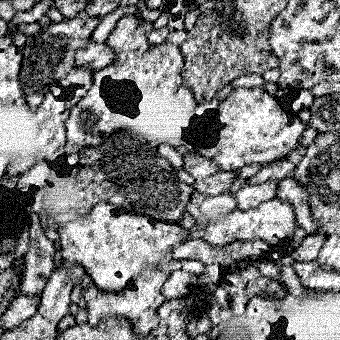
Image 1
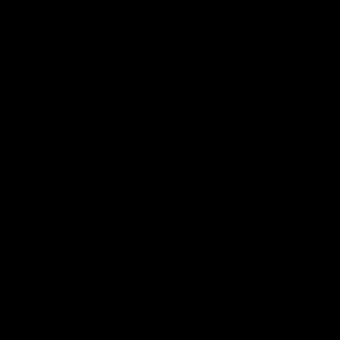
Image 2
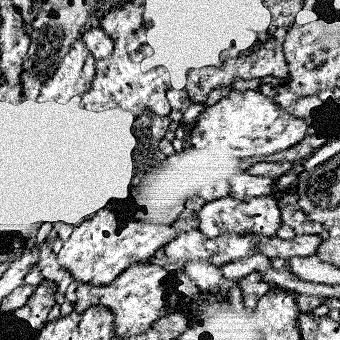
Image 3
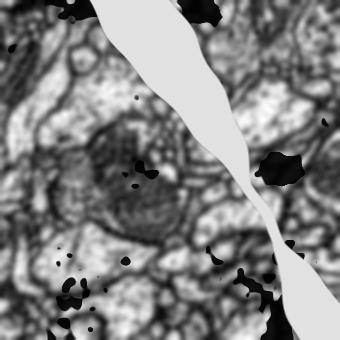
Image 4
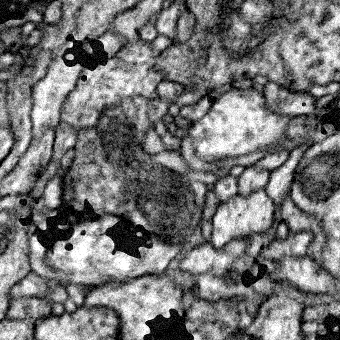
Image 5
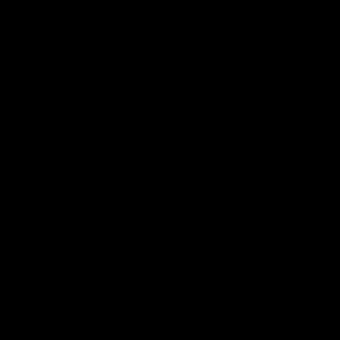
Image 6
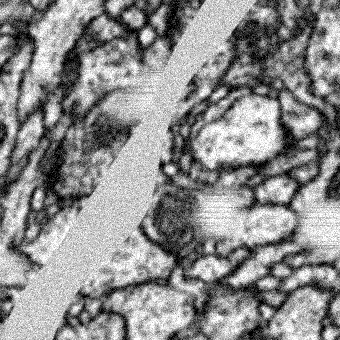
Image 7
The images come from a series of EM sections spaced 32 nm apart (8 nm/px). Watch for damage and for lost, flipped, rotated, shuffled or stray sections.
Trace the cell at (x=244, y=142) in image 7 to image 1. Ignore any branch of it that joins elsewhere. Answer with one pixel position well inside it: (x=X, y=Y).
(x=250, y=130)

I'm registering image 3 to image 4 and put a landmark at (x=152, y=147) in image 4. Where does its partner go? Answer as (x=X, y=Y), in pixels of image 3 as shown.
(x=161, y=138)

